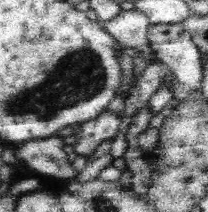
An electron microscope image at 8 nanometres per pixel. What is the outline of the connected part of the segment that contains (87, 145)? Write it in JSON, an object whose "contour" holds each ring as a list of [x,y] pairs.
{"contour":[[[106,107],[106,111],[102,111],[96,119],[92,118],[86,123],[74,125],[78,126],[76,153],[80,156],[90,156],[102,141],[116,136],[120,124],[118,115],[111,114]]]}

